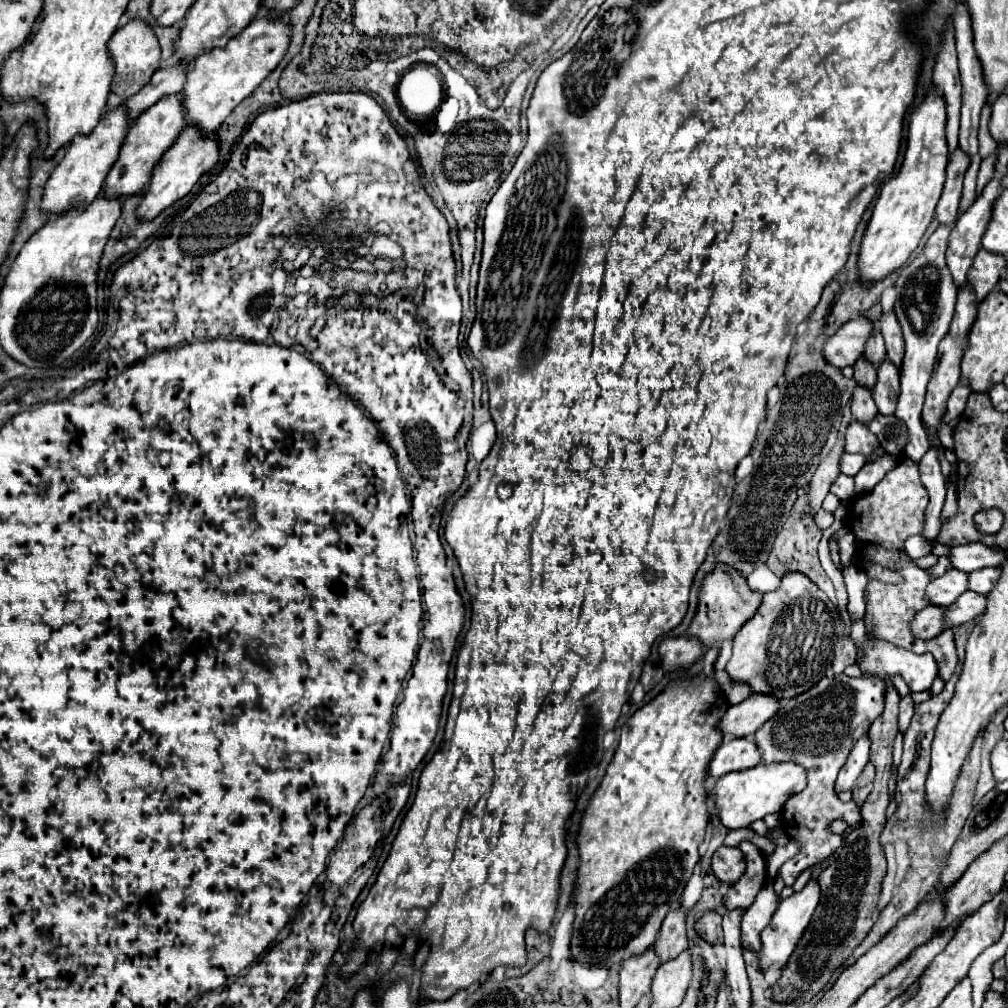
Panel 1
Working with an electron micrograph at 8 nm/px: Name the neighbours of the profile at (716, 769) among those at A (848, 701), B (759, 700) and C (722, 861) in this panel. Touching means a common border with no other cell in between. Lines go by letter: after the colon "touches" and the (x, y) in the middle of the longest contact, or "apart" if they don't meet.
A: touches (759, 748)
B: touches (739, 736)
C: apart

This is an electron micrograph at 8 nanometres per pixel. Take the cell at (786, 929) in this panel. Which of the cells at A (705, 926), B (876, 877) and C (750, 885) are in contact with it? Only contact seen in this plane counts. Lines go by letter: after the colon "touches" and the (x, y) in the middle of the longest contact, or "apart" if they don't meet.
A: apart
B: touches (807, 924)
C: apart

